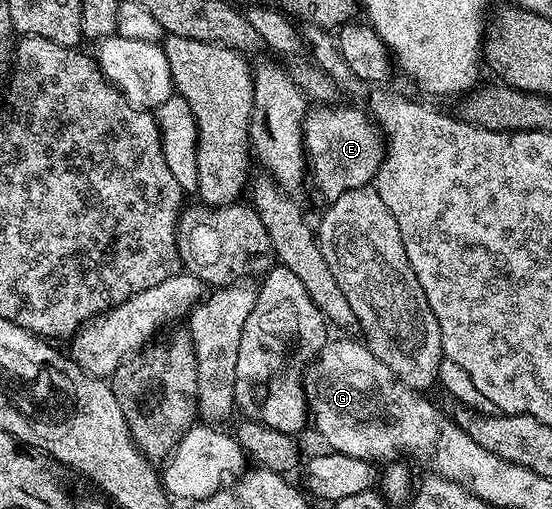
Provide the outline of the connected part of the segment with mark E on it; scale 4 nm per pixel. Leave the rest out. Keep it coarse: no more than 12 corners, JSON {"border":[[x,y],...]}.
{"border":[[311,106],[310,183],[330,203],[369,186],[385,155],[364,109]]}

